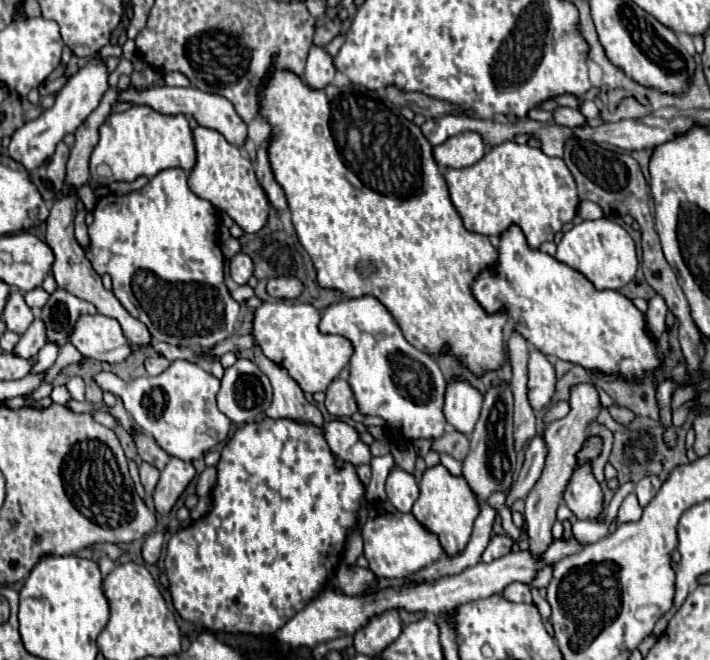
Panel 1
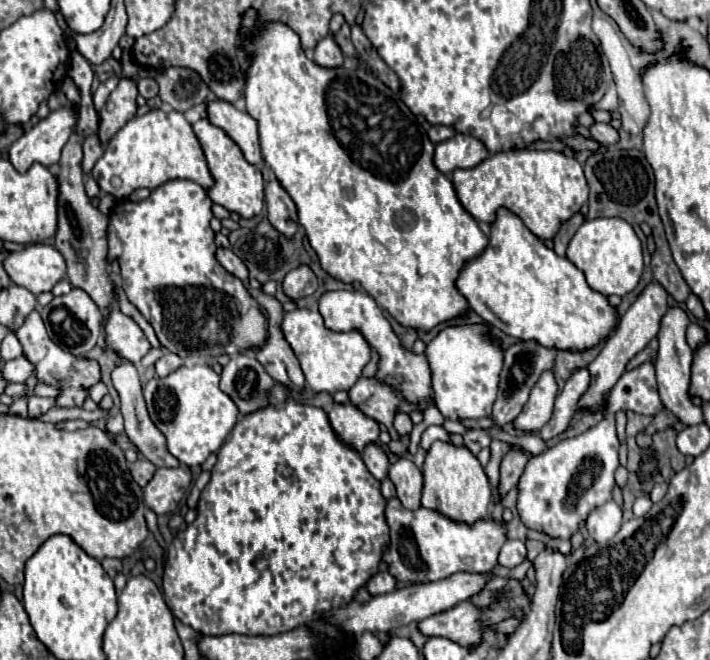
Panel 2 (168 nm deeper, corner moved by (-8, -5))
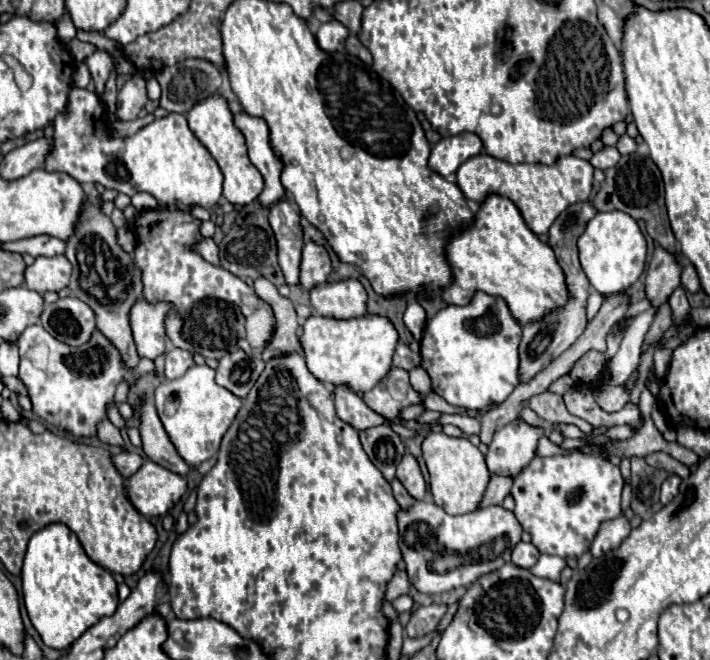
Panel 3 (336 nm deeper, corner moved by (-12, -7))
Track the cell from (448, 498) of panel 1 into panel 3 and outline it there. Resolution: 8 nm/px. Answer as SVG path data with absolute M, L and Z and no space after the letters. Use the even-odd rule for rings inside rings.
M430 432L424 438L422 454L430 472L430 492L438 506L442 506L450 514L466 514L480 506L484 488L490 480L490 472L482 452L474 444L470 444L468 438L450 438L444 432Z

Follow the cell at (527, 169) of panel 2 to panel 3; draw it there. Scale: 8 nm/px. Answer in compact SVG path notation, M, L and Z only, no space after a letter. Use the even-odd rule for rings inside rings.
M478 154L466 160L458 172L458 186L468 200L482 204L490 194L510 198L534 234L546 234L554 220L568 206L590 198L592 194L592 164L576 156L564 156L554 164L512 164L488 154Z

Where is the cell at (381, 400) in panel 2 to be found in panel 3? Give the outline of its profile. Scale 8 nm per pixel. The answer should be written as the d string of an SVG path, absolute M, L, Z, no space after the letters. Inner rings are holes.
M396 366L390 368L390 372L384 376L384 380L380 380L380 384L376 384L372 390L364 392L364 394L362 394L362 400L364 400L374 412L382 414L386 420L396 420L396 418L400 416L400 412L402 412L406 406L412 406L412 404L422 404L426 410L436 410L436 412L442 412L442 414L468 414L468 416L478 416L478 414L484 412L484 410L480 410L480 412L458 410L458 408L450 406L444 398L436 396L436 392L426 394L426 396L420 394L420 392L416 392L416 390L410 386L410 382L408 382L408 372L406 372L406 370L400 370L400 368L396 368Z

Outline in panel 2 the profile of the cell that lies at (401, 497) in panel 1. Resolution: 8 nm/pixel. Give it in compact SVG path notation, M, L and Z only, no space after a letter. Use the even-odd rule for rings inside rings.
M400 458L396 464L390 466L390 480L396 486L402 506L408 510L418 510L420 508L420 494L422 494L420 468L414 462Z

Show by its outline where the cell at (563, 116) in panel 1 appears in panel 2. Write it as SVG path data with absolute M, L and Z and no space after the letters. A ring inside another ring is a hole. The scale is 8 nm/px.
M596 122L596 124L590 128L590 132L592 132L592 138L594 138L596 142L600 142L600 144L616 144L616 142L620 140L618 130L614 130L610 124L600 124L600 122Z

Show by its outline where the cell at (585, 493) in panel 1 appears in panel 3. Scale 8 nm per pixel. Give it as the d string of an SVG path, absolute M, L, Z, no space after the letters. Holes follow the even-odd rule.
M618 516L616 520L604 520L604 524L600 524L600 532L596 534L596 540L592 542L592 556L602 556L604 552L620 546L620 542L628 536L630 532L630 524L626 520L626 516Z

